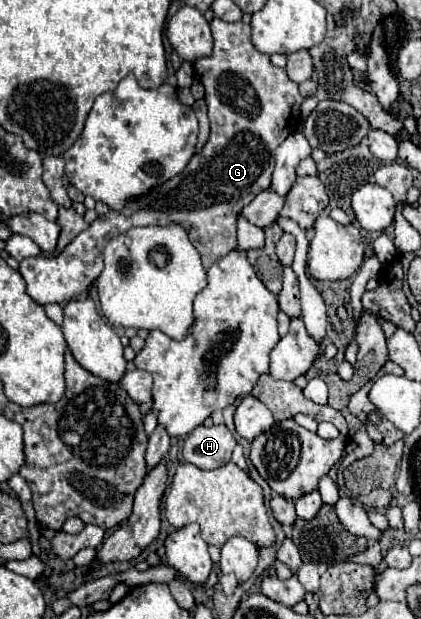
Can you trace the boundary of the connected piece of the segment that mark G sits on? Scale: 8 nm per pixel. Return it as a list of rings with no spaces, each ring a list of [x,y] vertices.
[[[214,16],[214,20],[210,22],[210,30],[214,36],[214,52],[208,58],[198,58],[194,62],[196,76],[200,78],[200,82],[206,88],[204,100],[208,104],[210,140],[206,142],[202,152],[190,160],[190,164],[186,166],[186,170],[180,176],[160,184],[158,188],[150,190],[148,194],[144,194],[138,200],[128,200],[122,212],[110,210],[106,216],[98,216],[90,224],[90,228],[80,232],[66,246],[66,250],[62,254],[58,254],[56,258],[46,258],[46,256],[24,258],[20,262],[18,272],[22,274],[22,278],[26,282],[26,294],[40,306],[50,304],[50,302],[64,304],[64,302],[76,298],[80,292],[88,290],[92,286],[92,282],[102,272],[104,244],[110,242],[112,238],[118,238],[120,234],[124,234],[126,230],[130,230],[134,226],[150,226],[150,224],[184,226],[190,242],[194,244],[194,248],[198,250],[198,254],[202,258],[204,268],[210,268],[218,258],[222,258],[224,254],[228,254],[230,250],[236,248],[236,218],[238,218],[240,210],[246,204],[250,204],[252,198],[256,198],[256,194],[270,188],[270,178],[272,178],[272,170],[274,170],[274,148],[278,148],[294,132],[296,124],[300,122],[300,104],[304,98],[298,92],[298,84],[288,78],[286,70],[272,66],[270,56],[262,54],[254,48],[252,40],[250,40],[250,24],[246,24],[246,22],[228,24]]]

